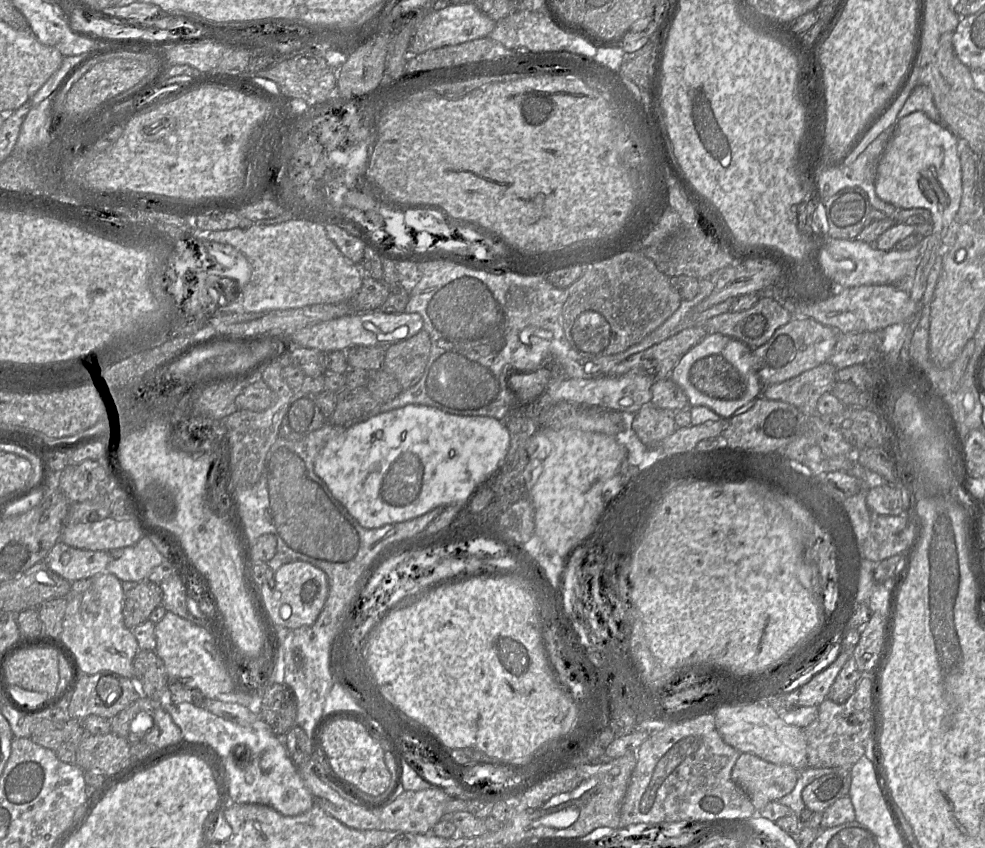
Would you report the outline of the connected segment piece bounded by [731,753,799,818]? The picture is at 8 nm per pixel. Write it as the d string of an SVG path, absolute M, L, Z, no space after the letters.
M749 753L740 754L731 772L733 782L744 790L755 808L752 818L762 817L759 811L769 802L789 794L794 789L798 776L799 771L790 765L773 764Z

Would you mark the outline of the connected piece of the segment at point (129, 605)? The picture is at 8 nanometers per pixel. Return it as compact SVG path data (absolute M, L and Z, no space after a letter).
M144 580L128 592L123 599L123 618L127 628L133 629L149 619L152 611L162 605L162 589L159 584Z

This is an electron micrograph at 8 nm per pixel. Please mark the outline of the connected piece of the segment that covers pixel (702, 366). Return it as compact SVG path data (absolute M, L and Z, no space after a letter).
M722 354L697 360L690 369L689 379L697 390L712 398L737 400L747 392L745 377Z

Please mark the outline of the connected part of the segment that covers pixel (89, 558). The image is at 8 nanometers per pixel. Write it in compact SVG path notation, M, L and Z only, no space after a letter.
M58 541L43 561L56 574L75 582L105 572L109 556L108 551L78 549Z

